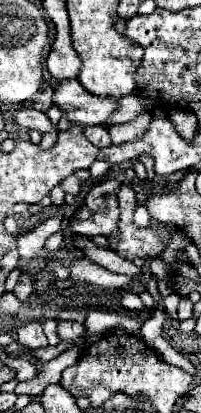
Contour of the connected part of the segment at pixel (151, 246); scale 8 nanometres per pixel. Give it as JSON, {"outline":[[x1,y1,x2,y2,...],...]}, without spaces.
{"outline":[[123,183,119,193,119,209,121,209,121,219,119,219,119,233,109,237,111,249,117,251,125,259,133,259,135,255,145,259,145,257,157,257,165,249,159,233,155,229,139,229,133,223,133,211,137,207,135,191,131,189,129,183]]}

